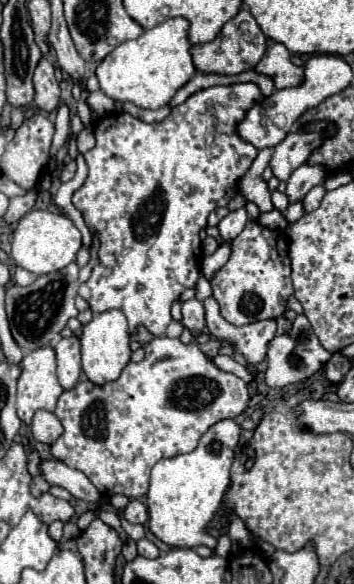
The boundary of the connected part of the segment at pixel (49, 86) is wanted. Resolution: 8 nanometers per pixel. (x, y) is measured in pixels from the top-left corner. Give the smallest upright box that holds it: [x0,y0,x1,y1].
[33,60,61,112]

